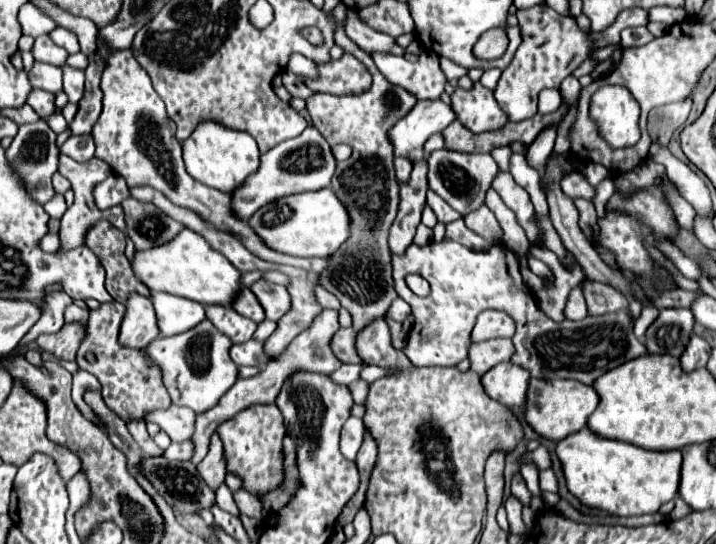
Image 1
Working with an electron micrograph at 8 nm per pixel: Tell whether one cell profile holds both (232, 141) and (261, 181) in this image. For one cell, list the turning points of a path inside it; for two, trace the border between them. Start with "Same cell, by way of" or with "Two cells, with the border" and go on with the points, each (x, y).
Two cells, with the border (233, 195), (233, 193), (239, 187), (242, 187), (242, 184), (252, 174), (255, 174), (258, 171), (258, 168), (260, 167), (261, 154)

